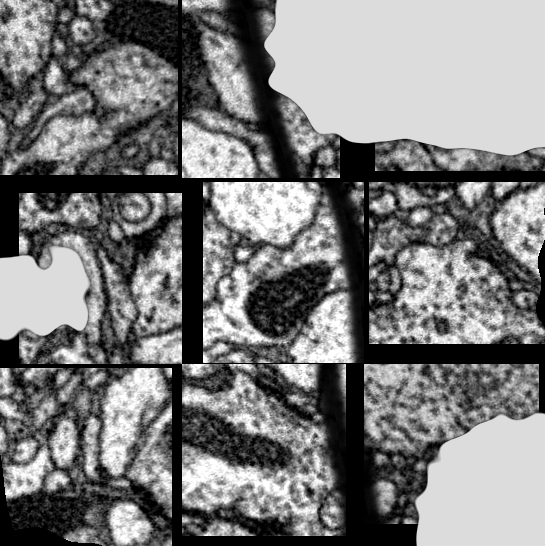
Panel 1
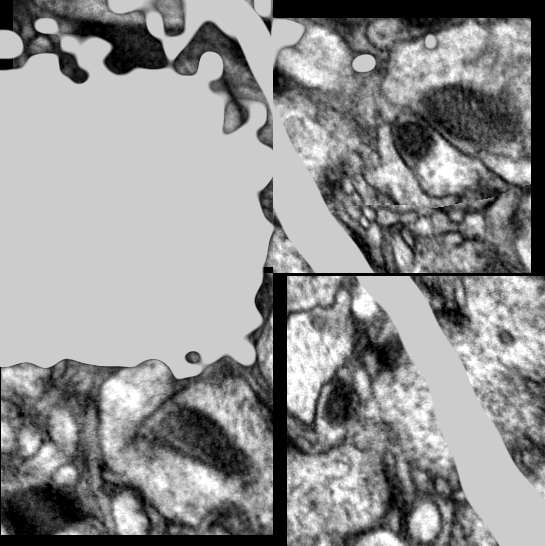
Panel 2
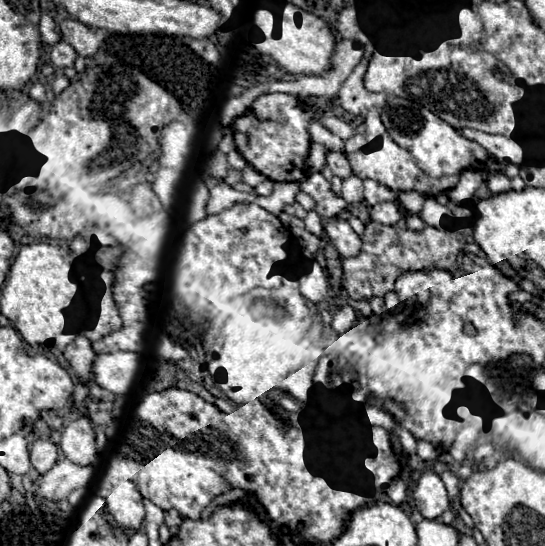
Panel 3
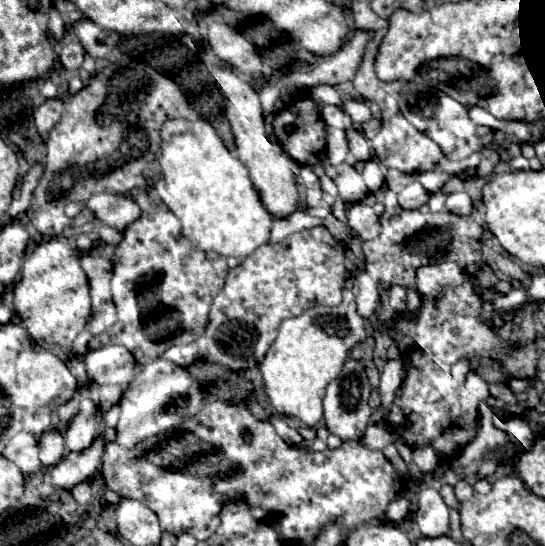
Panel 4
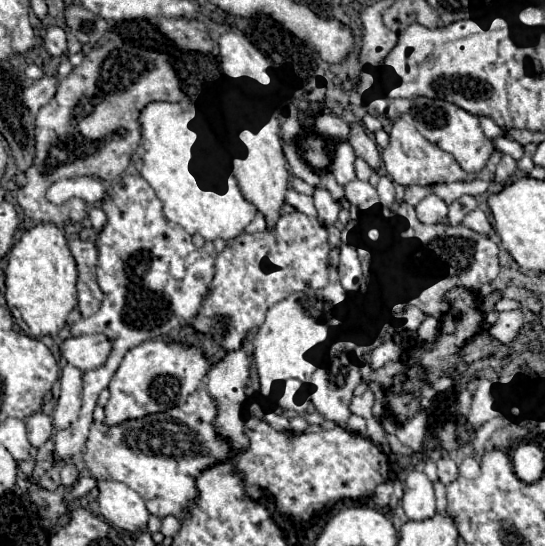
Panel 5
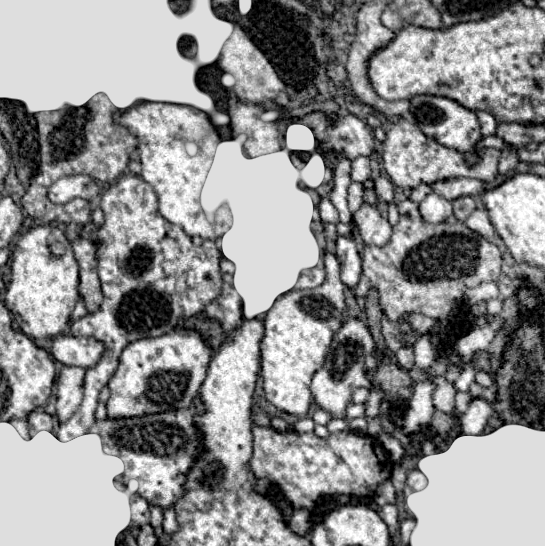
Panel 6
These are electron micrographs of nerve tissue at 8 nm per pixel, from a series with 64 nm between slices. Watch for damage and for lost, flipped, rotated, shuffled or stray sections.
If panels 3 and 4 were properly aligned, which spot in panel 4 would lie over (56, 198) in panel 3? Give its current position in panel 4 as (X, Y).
(60, 198)

